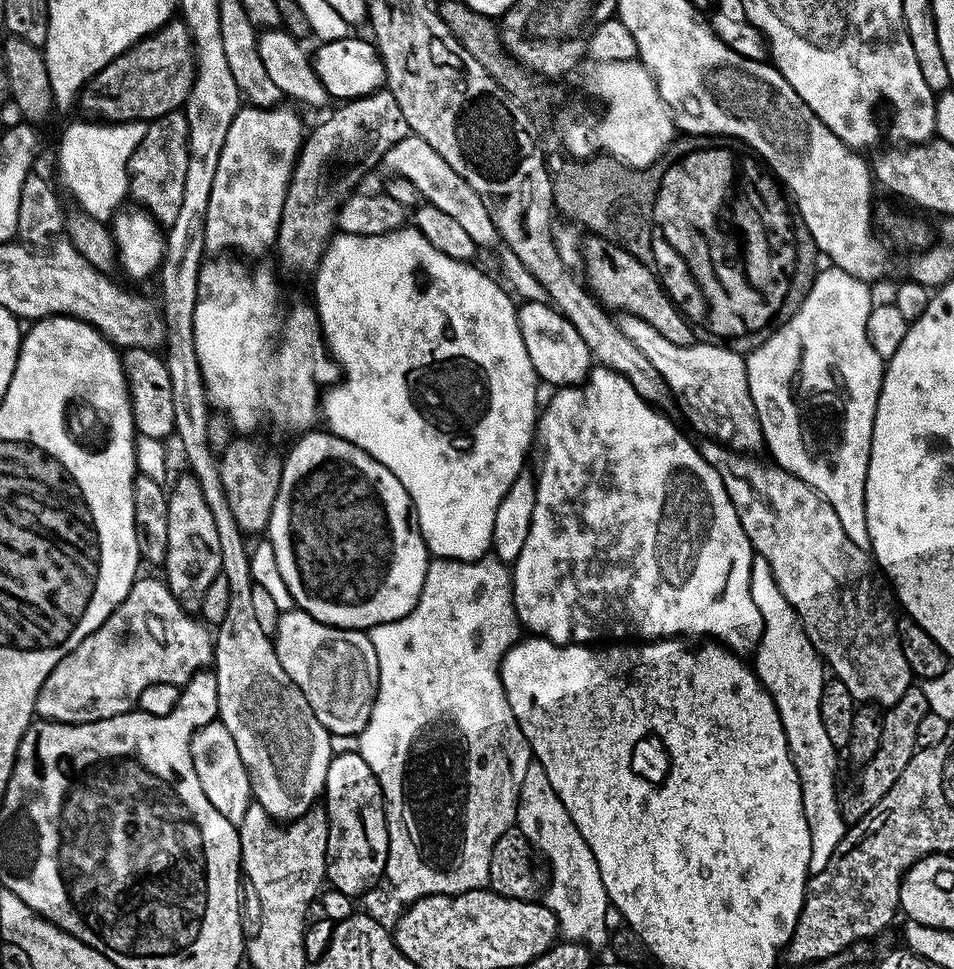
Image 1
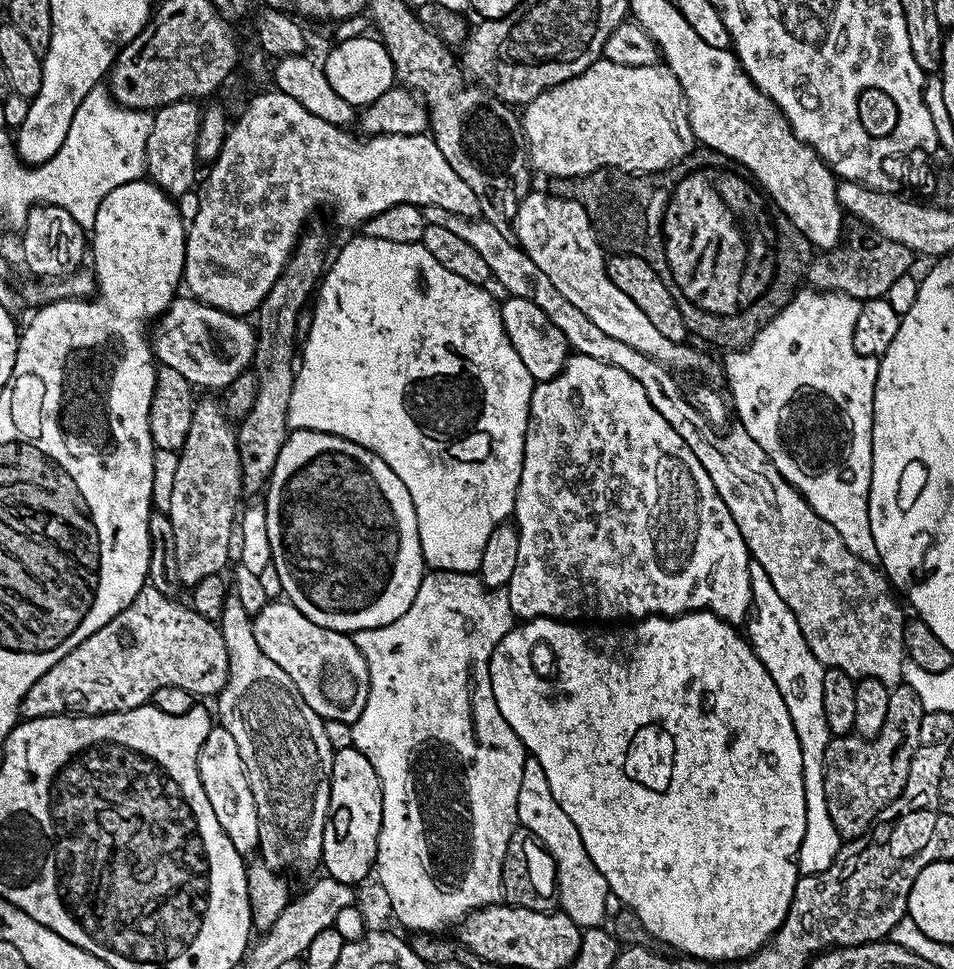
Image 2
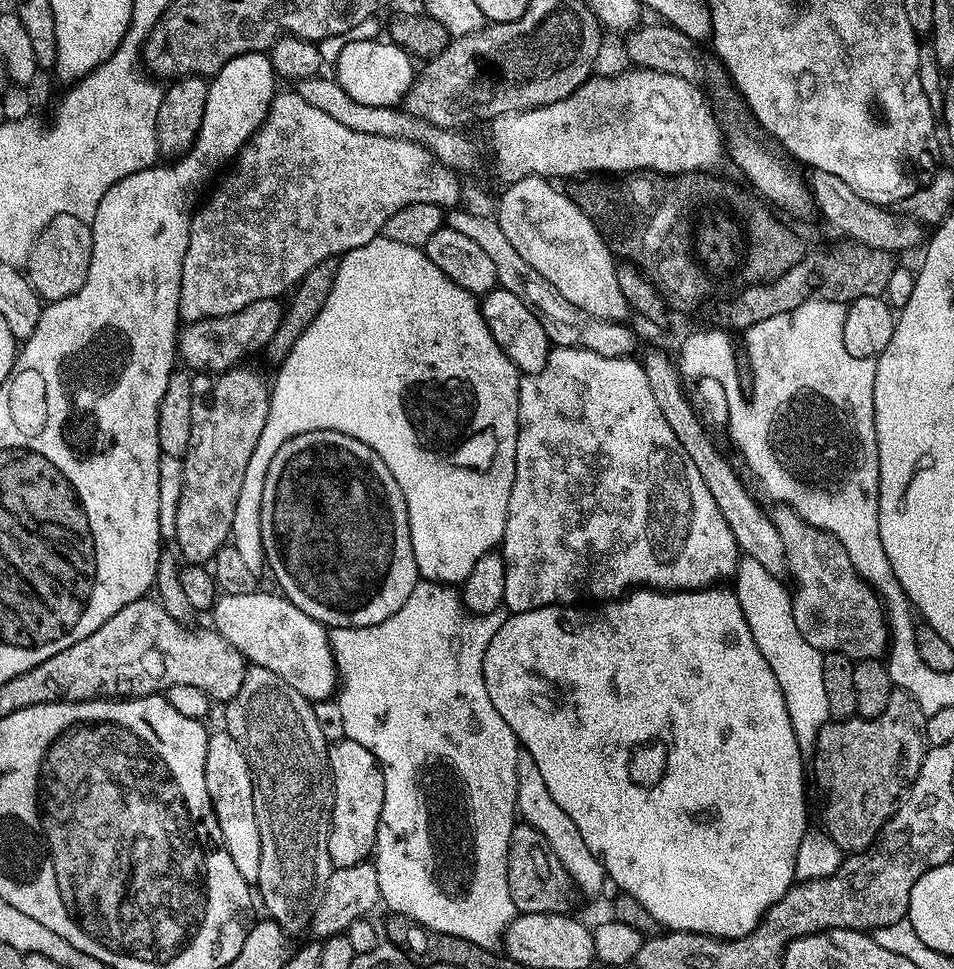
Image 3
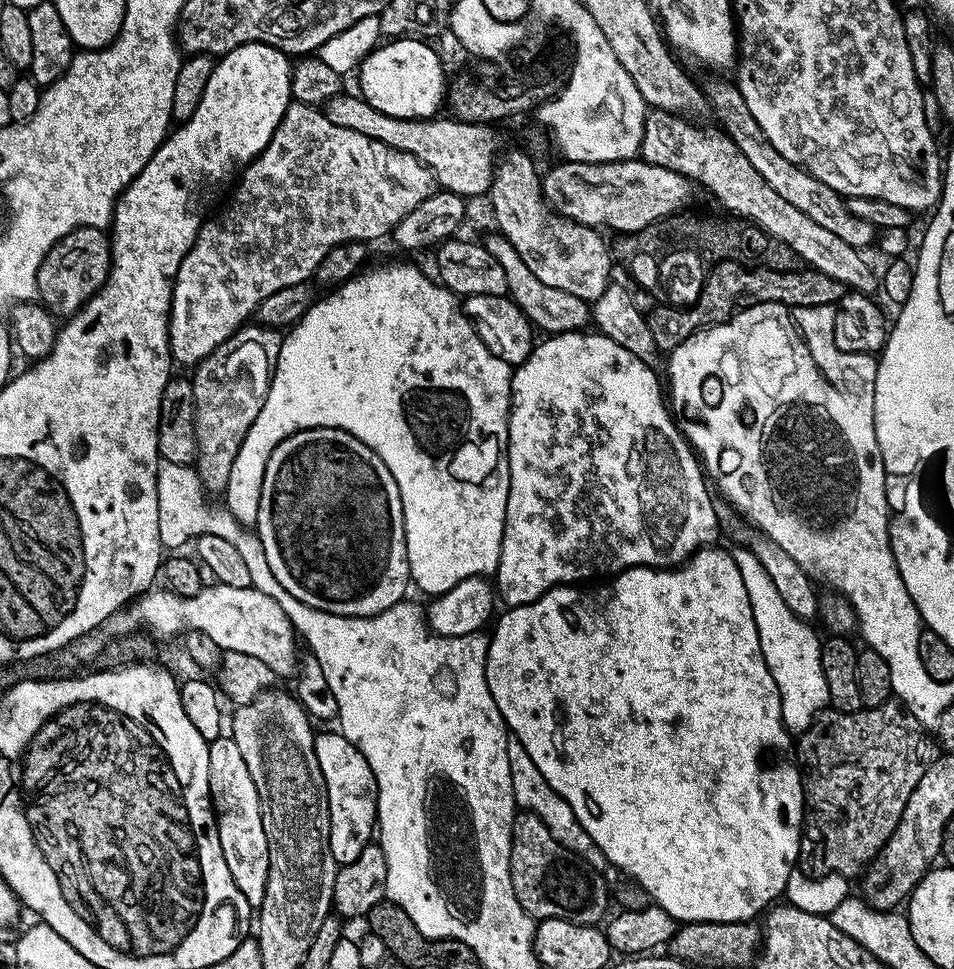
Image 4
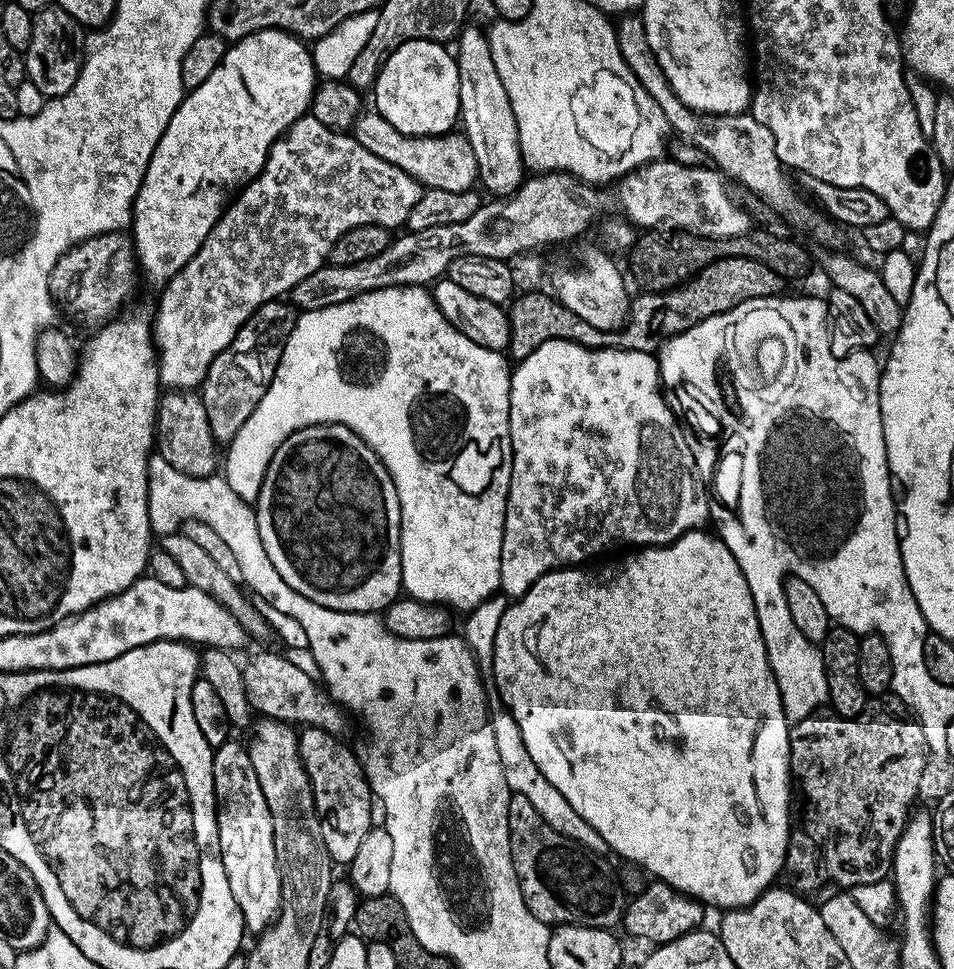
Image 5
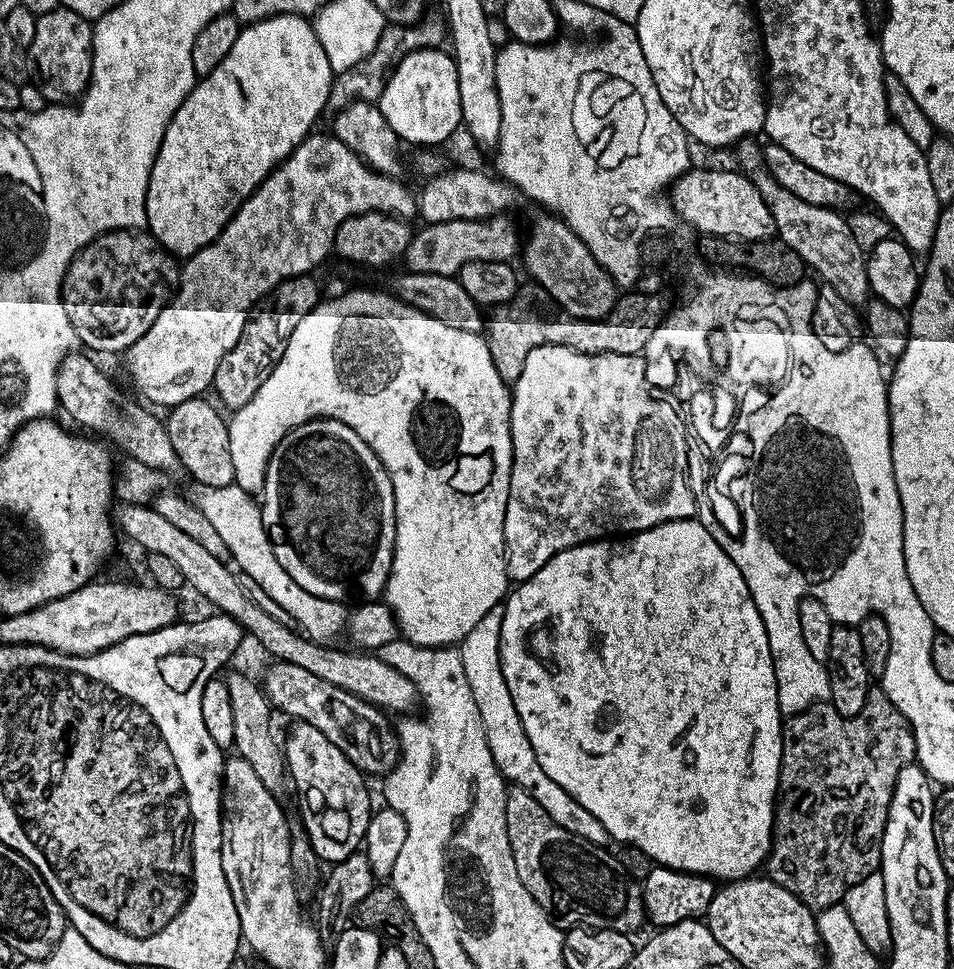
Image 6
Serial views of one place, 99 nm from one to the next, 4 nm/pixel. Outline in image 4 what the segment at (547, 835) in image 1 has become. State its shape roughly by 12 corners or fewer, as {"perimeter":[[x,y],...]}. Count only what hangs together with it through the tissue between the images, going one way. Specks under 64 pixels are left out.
{"perimeter":[[509,739],[510,782],[521,809],[593,866],[605,858],[574,810]]}

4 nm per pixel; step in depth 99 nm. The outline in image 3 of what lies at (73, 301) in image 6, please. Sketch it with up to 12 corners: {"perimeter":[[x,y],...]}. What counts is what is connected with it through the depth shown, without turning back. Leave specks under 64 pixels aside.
{"perimeter":[[54,217],[28,251],[41,301],[82,290],[92,257],[89,221]]}

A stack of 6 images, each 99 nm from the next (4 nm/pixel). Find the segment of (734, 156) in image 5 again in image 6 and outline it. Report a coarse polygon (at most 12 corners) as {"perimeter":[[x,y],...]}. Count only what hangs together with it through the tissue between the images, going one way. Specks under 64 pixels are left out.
{"perimeter":[[755,139],[734,152],[775,235],[853,306],[868,262],[839,211],[802,202],[764,166]]}

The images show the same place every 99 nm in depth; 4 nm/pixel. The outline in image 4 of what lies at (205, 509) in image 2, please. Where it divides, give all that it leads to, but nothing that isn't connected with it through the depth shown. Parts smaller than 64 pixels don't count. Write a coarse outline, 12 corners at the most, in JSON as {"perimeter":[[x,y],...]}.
{"perimeter":[[244,326],[195,365],[196,473],[223,493],[281,333]]}

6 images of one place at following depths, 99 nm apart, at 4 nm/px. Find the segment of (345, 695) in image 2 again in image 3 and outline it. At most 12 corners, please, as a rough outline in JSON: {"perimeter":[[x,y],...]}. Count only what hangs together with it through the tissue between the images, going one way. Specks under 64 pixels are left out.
{"perimeter":[[221,595],[215,631],[308,701],[338,688],[329,629],[283,595]]}

